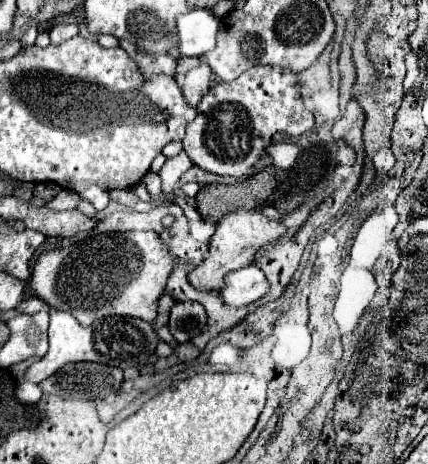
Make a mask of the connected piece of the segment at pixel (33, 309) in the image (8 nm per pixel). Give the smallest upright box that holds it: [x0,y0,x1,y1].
[16,298,50,314]

